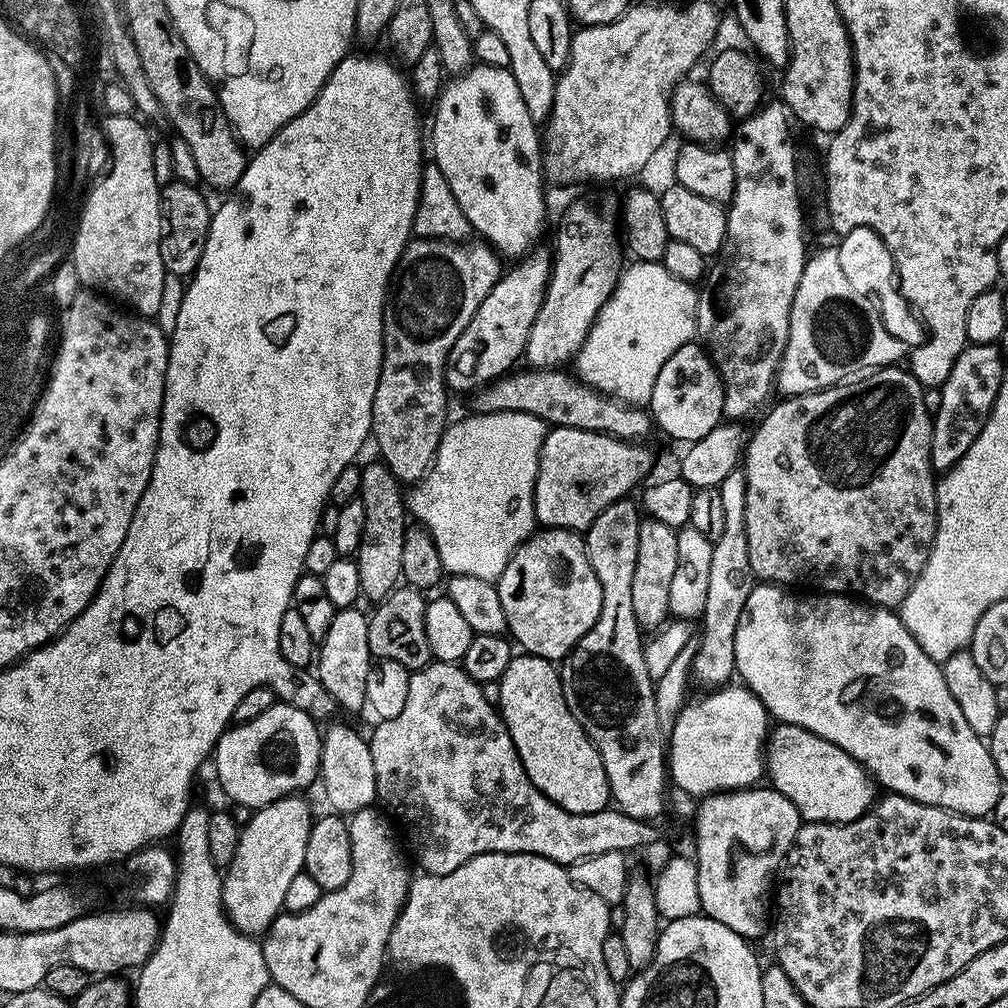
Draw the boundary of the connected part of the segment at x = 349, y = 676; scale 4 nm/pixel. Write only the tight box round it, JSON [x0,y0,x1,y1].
[314,607,374,712]

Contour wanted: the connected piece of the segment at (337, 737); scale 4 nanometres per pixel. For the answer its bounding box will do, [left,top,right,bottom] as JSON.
[318,723,377,814]

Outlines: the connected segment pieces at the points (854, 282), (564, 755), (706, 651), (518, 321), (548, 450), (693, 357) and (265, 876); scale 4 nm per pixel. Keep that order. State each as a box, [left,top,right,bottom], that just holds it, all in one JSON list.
[[837,227,927,348],[498,654,609,814],[692,471,758,690],[444,246,552,393],[534,427,652,530],[646,343,725,442],[222,794,314,938]]

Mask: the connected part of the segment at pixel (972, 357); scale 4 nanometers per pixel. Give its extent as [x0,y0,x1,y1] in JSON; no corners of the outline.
[930,343,1006,474]

